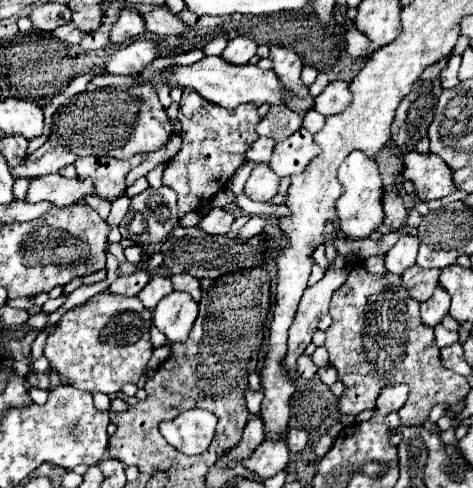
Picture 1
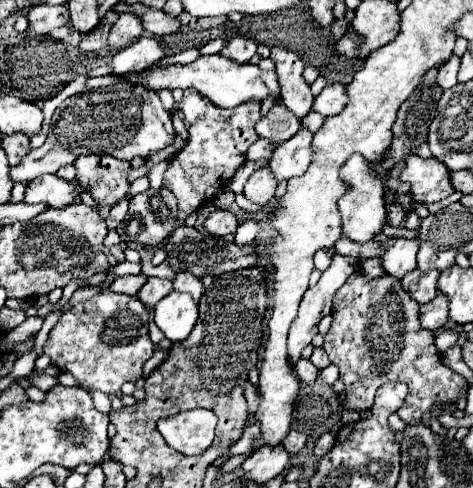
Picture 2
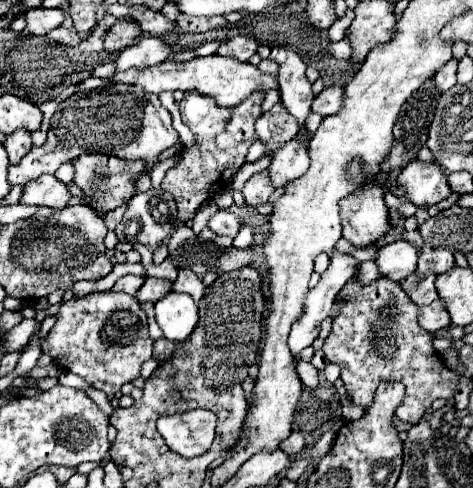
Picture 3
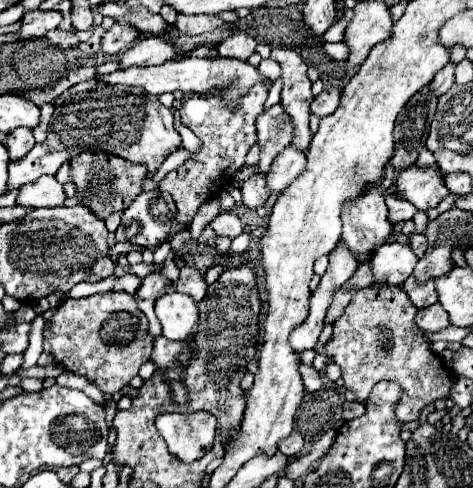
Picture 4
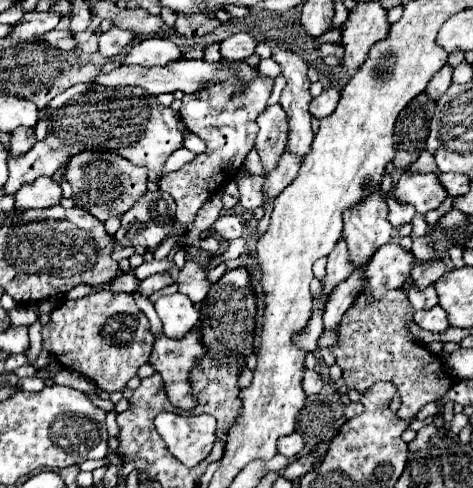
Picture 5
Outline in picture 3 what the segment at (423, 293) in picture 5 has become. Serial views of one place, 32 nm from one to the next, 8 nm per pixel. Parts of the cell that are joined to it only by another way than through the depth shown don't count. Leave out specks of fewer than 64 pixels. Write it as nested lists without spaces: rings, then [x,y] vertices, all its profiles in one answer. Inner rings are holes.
[[[414,272],[402,280],[402,288],[412,298],[412,302],[416,302],[418,306],[426,306],[438,298],[434,282],[436,282],[436,274],[420,276]]]

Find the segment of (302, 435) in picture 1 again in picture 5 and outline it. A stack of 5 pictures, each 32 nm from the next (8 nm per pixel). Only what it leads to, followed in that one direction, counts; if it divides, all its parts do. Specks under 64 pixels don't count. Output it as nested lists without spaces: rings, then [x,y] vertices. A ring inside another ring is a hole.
[[[292,432],[290,436],[284,436],[278,440],[278,452],[284,454],[286,458],[294,458],[302,452],[304,448],[304,438],[298,432]]]

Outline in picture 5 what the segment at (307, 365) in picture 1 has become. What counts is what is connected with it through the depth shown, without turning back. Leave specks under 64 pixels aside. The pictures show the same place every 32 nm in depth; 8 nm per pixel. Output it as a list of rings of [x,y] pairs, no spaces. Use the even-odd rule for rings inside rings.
[[[304,368],[304,380],[302,380],[302,386],[304,386],[304,392],[306,392],[308,396],[312,396],[312,394],[318,394],[318,392],[322,390],[324,382],[322,382],[322,378],[320,378],[320,374],[318,374],[316,370]]]

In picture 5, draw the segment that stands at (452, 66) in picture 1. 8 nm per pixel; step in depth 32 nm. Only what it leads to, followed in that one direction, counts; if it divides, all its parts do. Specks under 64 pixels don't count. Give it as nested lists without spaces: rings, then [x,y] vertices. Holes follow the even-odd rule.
[[[448,64],[444,68],[440,68],[440,72],[428,84],[428,96],[430,98],[438,100],[450,88],[450,84],[452,84],[452,72],[454,72],[454,68],[448,66]]]

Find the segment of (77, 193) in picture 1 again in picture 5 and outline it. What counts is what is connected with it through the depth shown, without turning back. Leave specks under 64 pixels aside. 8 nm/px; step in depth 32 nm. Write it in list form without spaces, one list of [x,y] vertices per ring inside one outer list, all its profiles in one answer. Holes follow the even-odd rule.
[[[40,176],[16,192],[16,208],[50,208],[62,200],[62,188],[52,176]]]

